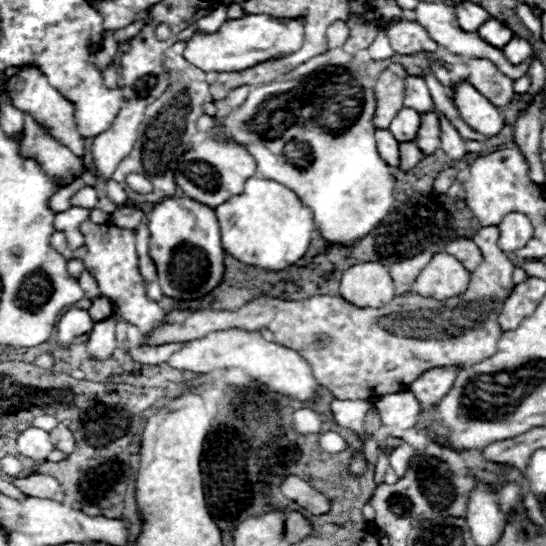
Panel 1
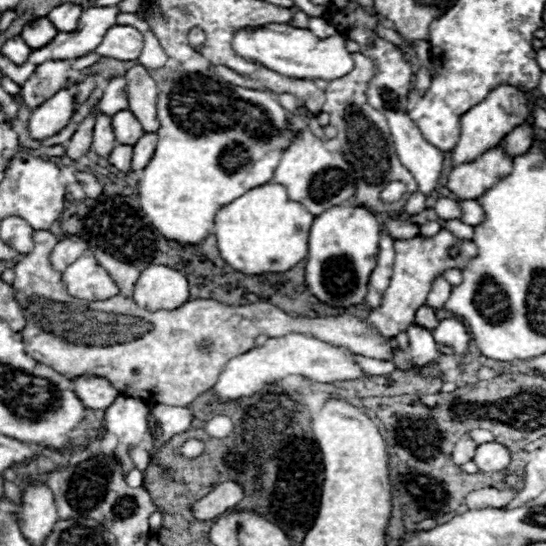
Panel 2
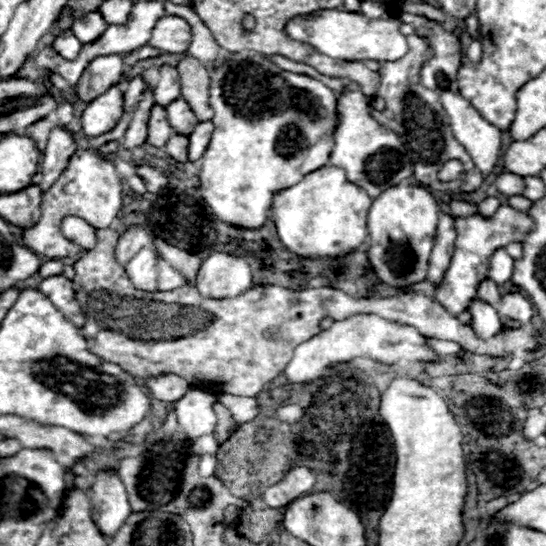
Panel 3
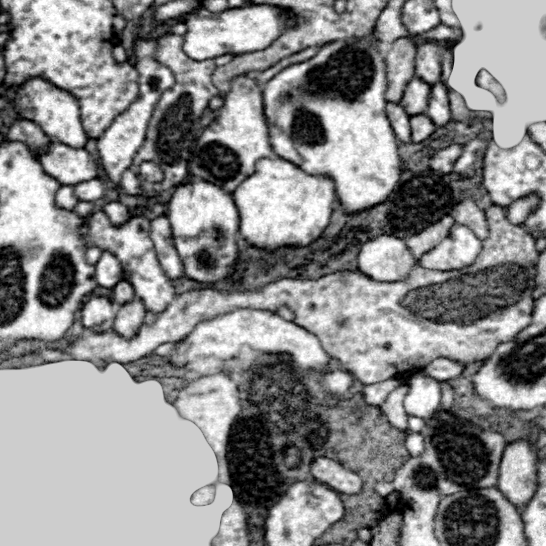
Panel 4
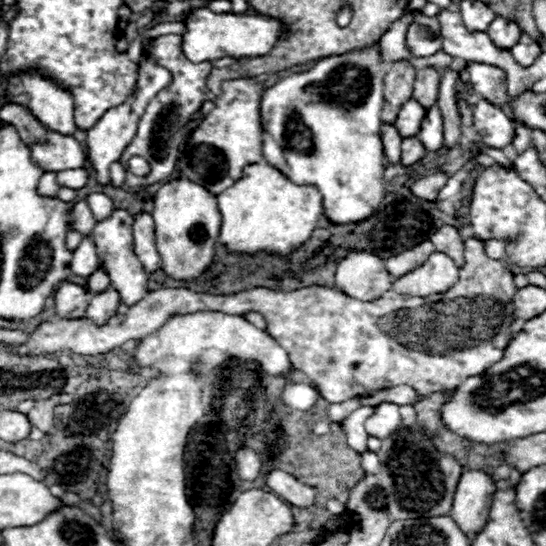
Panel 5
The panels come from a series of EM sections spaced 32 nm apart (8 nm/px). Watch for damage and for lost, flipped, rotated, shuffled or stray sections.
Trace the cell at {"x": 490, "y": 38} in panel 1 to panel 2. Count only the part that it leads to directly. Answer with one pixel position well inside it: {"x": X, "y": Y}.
{"x": 38, "y": 34}

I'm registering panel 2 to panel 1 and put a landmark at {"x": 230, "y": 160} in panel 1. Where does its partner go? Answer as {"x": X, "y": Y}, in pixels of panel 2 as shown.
{"x": 301, "y": 169}

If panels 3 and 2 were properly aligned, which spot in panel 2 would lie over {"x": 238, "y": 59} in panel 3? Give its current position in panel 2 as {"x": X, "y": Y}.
{"x": 186, "y": 69}

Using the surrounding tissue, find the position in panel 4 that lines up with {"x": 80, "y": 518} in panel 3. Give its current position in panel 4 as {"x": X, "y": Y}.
{"x": 545, "y": 492}

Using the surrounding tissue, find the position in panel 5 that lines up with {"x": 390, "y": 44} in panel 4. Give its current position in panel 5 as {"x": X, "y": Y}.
{"x": 390, "y": 66}

